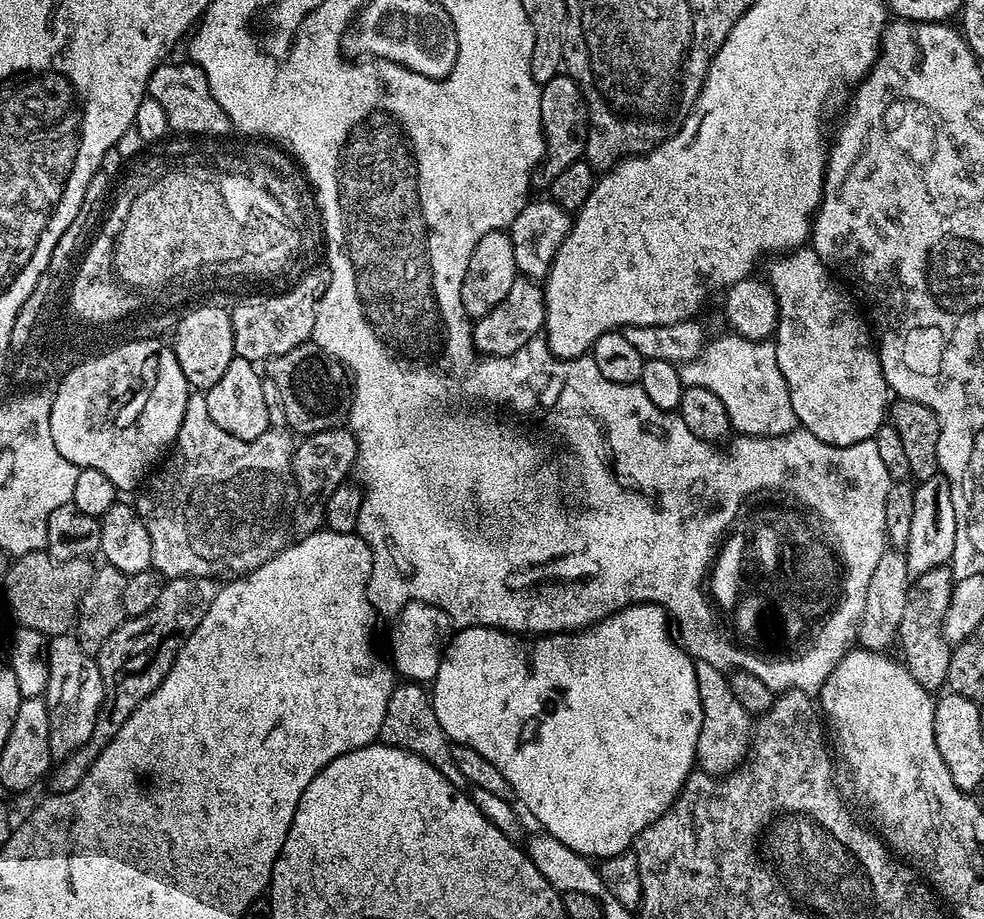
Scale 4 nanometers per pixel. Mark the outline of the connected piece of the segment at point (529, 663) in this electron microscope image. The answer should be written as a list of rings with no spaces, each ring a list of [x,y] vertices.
[[[630,604],[626,608],[619,608],[615,614],[606,617],[605,620],[599,620],[597,624],[593,624],[590,628],[585,628],[579,632],[562,632],[559,634],[548,634],[543,638],[528,638],[523,644],[519,635],[511,632],[504,632],[500,628],[461,628],[451,637],[450,643],[445,647],[441,664],[438,666],[438,672],[435,680],[430,684],[430,695],[432,705],[434,706],[434,714],[438,714],[438,722],[442,726],[442,730],[448,735],[452,744],[465,744],[470,750],[478,750],[478,754],[482,754],[482,758],[486,758],[486,762],[494,762],[494,766],[498,766],[498,770],[502,770],[502,778],[506,778],[506,782],[510,782],[515,799],[521,800],[528,807],[528,812],[541,824],[539,826],[549,836],[553,836],[558,842],[564,843],[572,851],[576,851],[578,855],[587,858],[607,858],[609,856],[617,856],[620,852],[629,851],[635,845],[638,834],[642,834],[642,830],[646,830],[646,826],[650,826],[667,808],[676,801],[676,795],[684,788],[684,783],[688,781],[688,776],[694,770],[696,764],[696,747],[698,746],[698,730],[702,730],[702,702],[698,694],[698,678],[696,677],[697,661],[689,656],[687,651],[679,643],[676,644],[668,637],[668,624],[670,628],[670,617],[667,612],[658,604]]]

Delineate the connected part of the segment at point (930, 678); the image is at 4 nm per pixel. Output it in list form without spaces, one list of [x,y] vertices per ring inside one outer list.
[[[951,567],[926,570],[926,574],[911,581],[906,598],[906,611],[902,614],[898,648],[904,651],[903,663],[908,673],[929,690],[937,690],[936,688],[940,687],[943,689],[947,685],[947,671],[953,645],[949,644],[944,636],[944,615],[950,606],[953,583]]]

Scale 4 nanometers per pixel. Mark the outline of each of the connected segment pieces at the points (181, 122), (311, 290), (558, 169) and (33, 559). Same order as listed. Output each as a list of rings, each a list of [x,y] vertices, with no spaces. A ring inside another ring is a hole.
[[[176,62],[160,64],[150,74],[147,95],[154,98],[162,106],[166,114],[166,122],[173,133],[184,138],[224,138],[229,124],[225,120],[223,112],[216,108],[212,97],[208,95],[208,85],[204,83],[194,66],[180,66]]]
[[[320,266],[313,272],[305,271],[296,281],[289,292],[280,292],[277,296],[252,296],[249,300],[244,298],[230,309],[235,355],[253,362],[267,362],[273,356],[286,354],[286,350],[294,350],[294,346],[311,341],[314,318],[328,288],[330,274],[327,267]]]
[[[561,74],[550,78],[550,82],[543,84],[540,90],[540,105],[542,106],[542,130],[544,131],[544,159],[540,162],[540,167],[538,169],[538,180],[544,183],[544,186],[551,185],[551,182],[554,178],[558,178],[558,174],[562,174],[562,170],[566,170],[566,166],[570,166],[575,162],[575,160],[581,159],[584,155],[584,147],[588,141],[588,103],[584,101],[584,96],[580,93],[580,87],[577,86],[571,76],[567,74]]]
[[[44,550],[15,557],[2,578],[4,600],[17,620],[15,623],[49,638],[69,635],[80,615],[80,599],[92,581],[92,572],[84,572],[83,566],[80,560],[56,561]]]

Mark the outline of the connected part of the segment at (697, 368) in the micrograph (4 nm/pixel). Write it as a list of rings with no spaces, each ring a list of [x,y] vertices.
[[[735,334],[709,343],[698,358],[679,365],[685,388],[702,386],[711,390],[726,406],[729,425],[742,436],[781,436],[797,431],[798,421],[790,402],[790,390],[778,366],[778,354],[771,339],[752,341]]]

